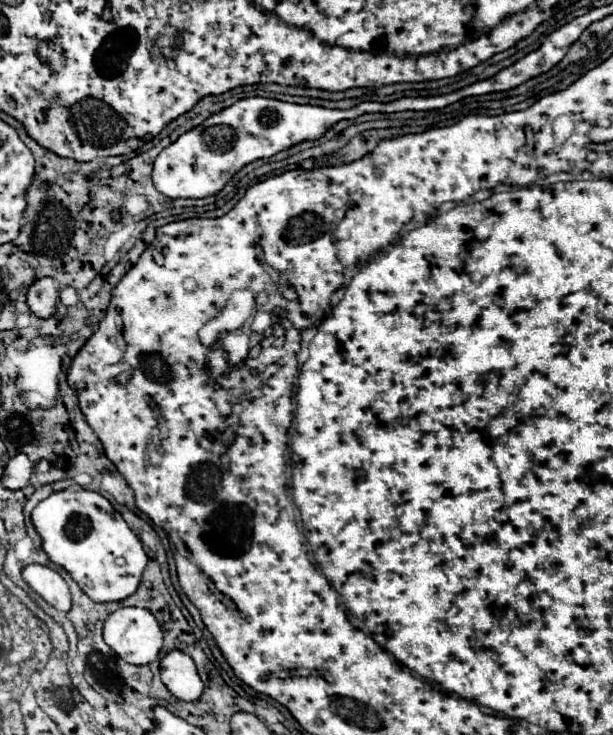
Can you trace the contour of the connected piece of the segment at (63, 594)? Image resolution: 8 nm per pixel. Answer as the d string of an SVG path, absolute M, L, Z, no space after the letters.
M31 563L23 567L23 579L31 589L35 589L55 609L61 609L61 611L71 609L69 585L57 571L45 565L39 565L39 563Z

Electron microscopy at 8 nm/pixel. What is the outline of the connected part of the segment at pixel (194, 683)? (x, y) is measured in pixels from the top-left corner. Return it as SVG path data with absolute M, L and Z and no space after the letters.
M177 649L161 659L161 681L181 701L195 701L203 693L193 659Z

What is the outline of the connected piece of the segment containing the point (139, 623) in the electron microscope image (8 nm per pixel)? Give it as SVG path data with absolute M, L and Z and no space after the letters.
M121 607L107 617L103 639L123 661L131 665L147 665L159 657L159 651L163 647L163 629L151 611L139 607Z

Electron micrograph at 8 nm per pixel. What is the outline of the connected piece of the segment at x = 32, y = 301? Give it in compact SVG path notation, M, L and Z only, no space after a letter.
M43 277L31 285L31 289L27 293L27 303L37 317L47 319L55 313L57 297L59 297L59 291L57 291L55 279Z

